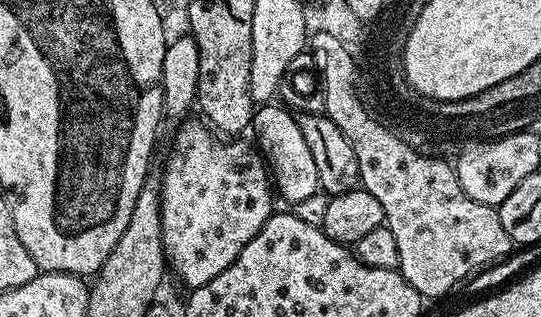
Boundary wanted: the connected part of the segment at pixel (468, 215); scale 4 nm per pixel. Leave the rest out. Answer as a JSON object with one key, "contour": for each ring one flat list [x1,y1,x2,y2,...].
{"contour":[[315,32,314,37,311,36,308,41,309,52,314,54,314,58,318,61,318,68,322,71,322,90,324,91,324,103,326,104,324,113,325,116,332,119,332,123,336,123,336,127,340,127,340,131,344,131,344,135,348,139,348,143,352,143,352,151,356,151,356,163,358,164,358,180,361,188,366,189,380,202,380,207,384,211,386,216,384,224,392,231,392,236,396,239,400,250,400,263,397,270,401,273,408,283,412,283,412,287,422,296,424,299,430,299,430,297,442,297,449,289,454,289,458,284,465,282,467,278,471,276,475,271,481,270,483,267,493,266,495,263,501,262,501,257,506,257,512,250,512,242,508,231,504,231,504,226,500,223,500,215,497,208,492,205,485,205,484,203,476,203,476,199,468,199,468,195,464,195,464,191,460,187,460,179,456,172,455,166,450,165,446,161,441,161,438,157,425,157,420,153,415,146,410,145,408,142,404,142,397,137,395,132,391,132,386,125,376,118,372,117,368,110,361,103,357,93,355,93,355,74,356,74,356,57,355,54,350,53,345,49,343,43,340,43,335,36,328,35,324,32]]}

